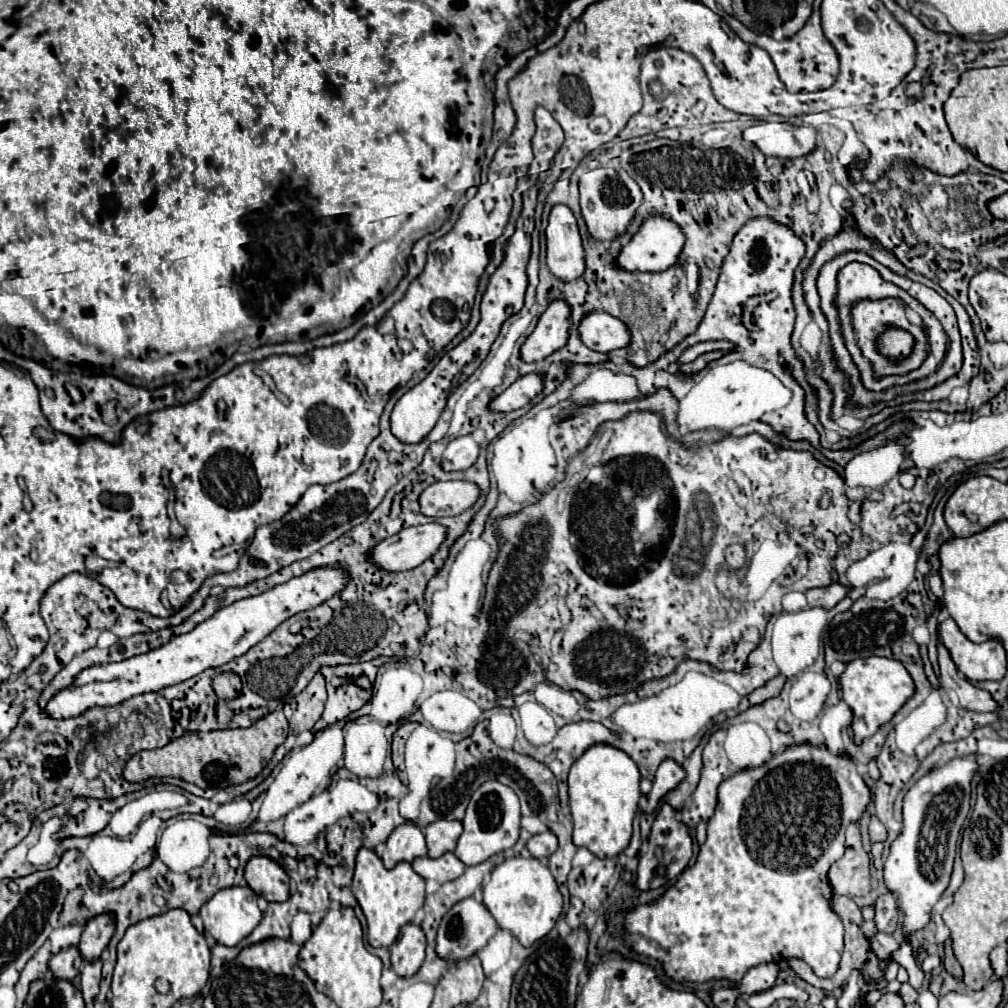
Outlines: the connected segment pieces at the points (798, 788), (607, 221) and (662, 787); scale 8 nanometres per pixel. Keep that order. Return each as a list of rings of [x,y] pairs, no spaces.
[[[799,745],[799,747],[789,747],[785,753],[775,755],[767,765],[757,767],[757,769],[745,769],[735,773],[733,777],[725,779],[719,785],[719,801],[715,815],[707,823],[707,841],[701,845],[697,861],[693,867],[685,869],[677,883],[669,887],[663,897],[655,903],[649,903],[645,907],[637,907],[635,911],[627,913],[625,917],[625,929],[627,929],[627,939],[625,943],[635,949],[641,955],[659,959],[663,963],[663,969],[669,977],[675,981],[709,981],[709,979],[727,979],[733,983],[739,983],[743,975],[761,963],[779,963],[783,959],[799,957],[803,959],[817,977],[833,977],[839,969],[841,953],[843,953],[843,923],[839,915],[831,907],[831,885],[827,879],[827,871],[833,861],[837,861],[843,851],[845,851],[845,829],[849,823],[855,823],[861,819],[865,813],[867,805],[871,801],[871,791],[861,779],[861,775],[855,769],[855,763],[849,757],[835,757],[829,753],[827,747],[811,747],[811,745]]]
[[[599,167],[599,169],[587,171],[579,177],[579,191],[581,191],[583,219],[587,223],[591,237],[597,241],[613,241],[615,237],[623,235],[629,221],[635,217],[637,207],[643,201],[643,193],[639,185],[623,169]]]
[[[665,759],[657,773],[655,773],[655,779],[653,779],[653,789],[651,793],[647,795],[649,799],[649,807],[647,807],[647,813],[653,813],[657,803],[661,801],[661,797],[665,797],[669,791],[673,791],[681,781],[685,779],[685,771],[681,765],[677,765],[675,761],[671,759]]]

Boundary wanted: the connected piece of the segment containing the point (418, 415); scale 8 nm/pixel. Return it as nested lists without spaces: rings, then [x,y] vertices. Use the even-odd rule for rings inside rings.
[[[514,233],[507,241],[507,249],[505,249],[505,259],[503,263],[497,267],[497,271],[491,275],[489,287],[483,295],[481,301],[481,321],[477,325],[477,329],[463,339],[453,351],[447,351],[441,361],[433,367],[433,371],[413,389],[409,389],[397,403],[395,409],[391,413],[391,433],[401,441],[401,443],[421,443],[431,429],[435,427],[441,411],[445,409],[447,397],[453,391],[455,379],[463,373],[463,369],[473,369],[477,367],[489,353],[491,343],[497,339],[501,325],[515,315],[521,307],[523,307],[523,299],[527,289],[527,275],[525,275],[525,265],[529,261],[531,253],[531,238],[525,233]]]

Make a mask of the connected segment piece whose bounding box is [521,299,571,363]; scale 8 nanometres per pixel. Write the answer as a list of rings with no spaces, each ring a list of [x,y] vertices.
[[[553,301],[539,317],[535,331],[521,347],[523,361],[541,361],[567,345],[571,327],[571,307],[567,301]]]

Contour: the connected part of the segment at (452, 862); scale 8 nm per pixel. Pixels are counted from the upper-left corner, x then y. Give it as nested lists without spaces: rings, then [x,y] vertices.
[[[445,853],[437,859],[419,857],[411,865],[413,865],[415,873],[419,873],[423,879],[433,879],[437,883],[453,881],[465,871],[465,865],[455,857],[455,853]]]

